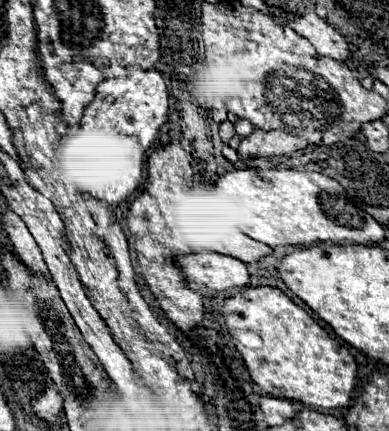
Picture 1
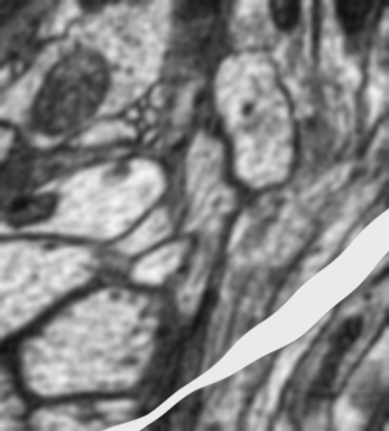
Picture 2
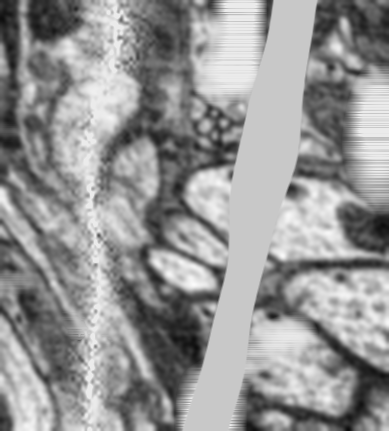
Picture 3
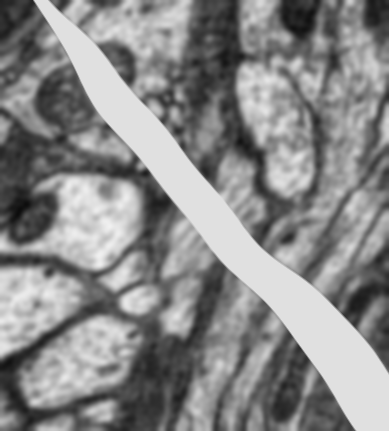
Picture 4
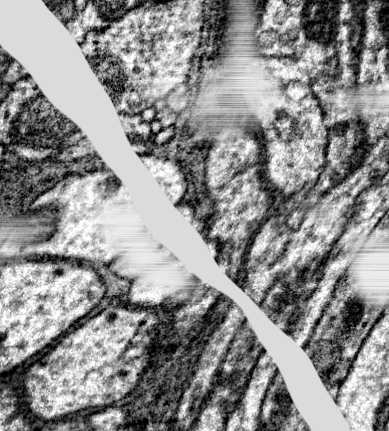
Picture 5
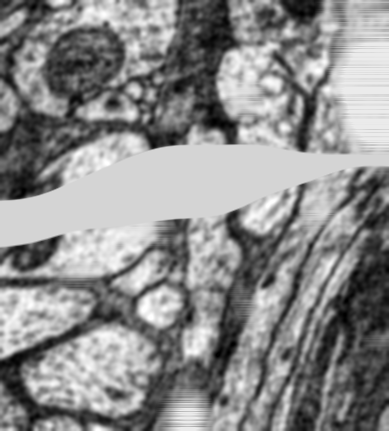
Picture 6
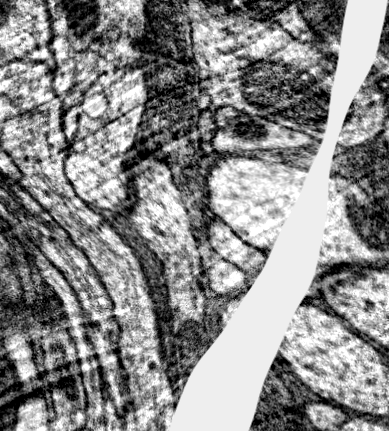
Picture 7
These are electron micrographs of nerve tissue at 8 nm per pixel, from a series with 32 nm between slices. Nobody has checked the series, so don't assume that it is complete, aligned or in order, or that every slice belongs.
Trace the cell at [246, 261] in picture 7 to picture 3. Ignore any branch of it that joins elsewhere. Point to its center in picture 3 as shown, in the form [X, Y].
[185, 235]

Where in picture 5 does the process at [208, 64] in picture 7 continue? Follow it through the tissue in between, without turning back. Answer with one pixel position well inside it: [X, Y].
[132, 63]

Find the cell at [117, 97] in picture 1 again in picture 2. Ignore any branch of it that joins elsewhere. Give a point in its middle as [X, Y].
[247, 91]

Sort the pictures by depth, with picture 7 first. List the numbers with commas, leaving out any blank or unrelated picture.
7, 6, 4, 1, 2, 5, 3

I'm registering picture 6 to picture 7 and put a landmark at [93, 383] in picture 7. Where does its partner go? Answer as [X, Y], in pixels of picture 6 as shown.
[279, 417]

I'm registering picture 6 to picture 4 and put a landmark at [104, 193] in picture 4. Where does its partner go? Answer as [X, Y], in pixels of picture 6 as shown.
[114, 148]

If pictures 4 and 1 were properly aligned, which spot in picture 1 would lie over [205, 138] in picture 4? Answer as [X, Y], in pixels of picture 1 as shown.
[203, 147]

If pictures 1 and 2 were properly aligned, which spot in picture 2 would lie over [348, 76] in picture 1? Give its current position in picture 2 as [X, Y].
[37, 57]

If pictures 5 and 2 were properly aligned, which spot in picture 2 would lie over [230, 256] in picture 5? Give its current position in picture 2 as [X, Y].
[209, 245]

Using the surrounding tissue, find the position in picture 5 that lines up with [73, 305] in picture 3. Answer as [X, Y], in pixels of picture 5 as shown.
[307, 313]

